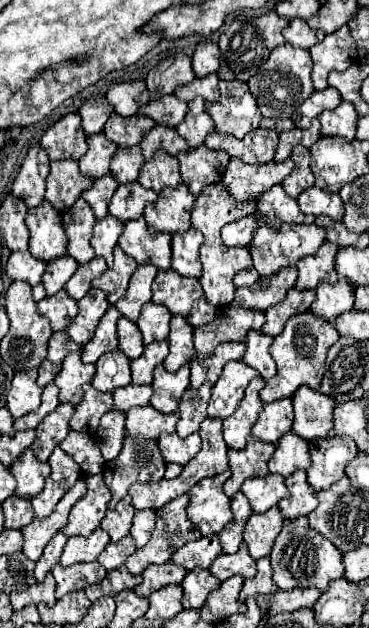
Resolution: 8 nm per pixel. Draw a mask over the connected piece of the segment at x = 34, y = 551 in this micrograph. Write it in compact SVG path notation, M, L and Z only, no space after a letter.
M85 473L77 479L77 483L61 497L61 501L57 503L57 507L53 509L53 513L45 519L33 519L29 525L25 525L21 529L23 533L23 553L31 559L37 561L45 549L45 545L53 539L55 533L59 533L69 517L69 511L73 507L73 503L77 499L81 499L81 495L85 495L87 491L87 483L85 483Z

